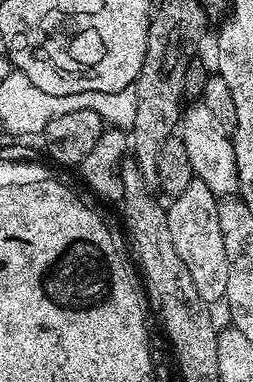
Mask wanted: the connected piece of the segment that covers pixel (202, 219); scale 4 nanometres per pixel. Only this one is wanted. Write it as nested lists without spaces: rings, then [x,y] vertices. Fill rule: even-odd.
[[[193,178],[187,188],[168,203],[165,211],[175,252],[179,252],[179,260],[187,264],[191,281],[195,283],[195,289],[206,304],[220,303],[227,292],[228,262],[222,229],[219,228],[218,201],[218,195],[213,194],[211,188],[203,184],[203,180]]]

